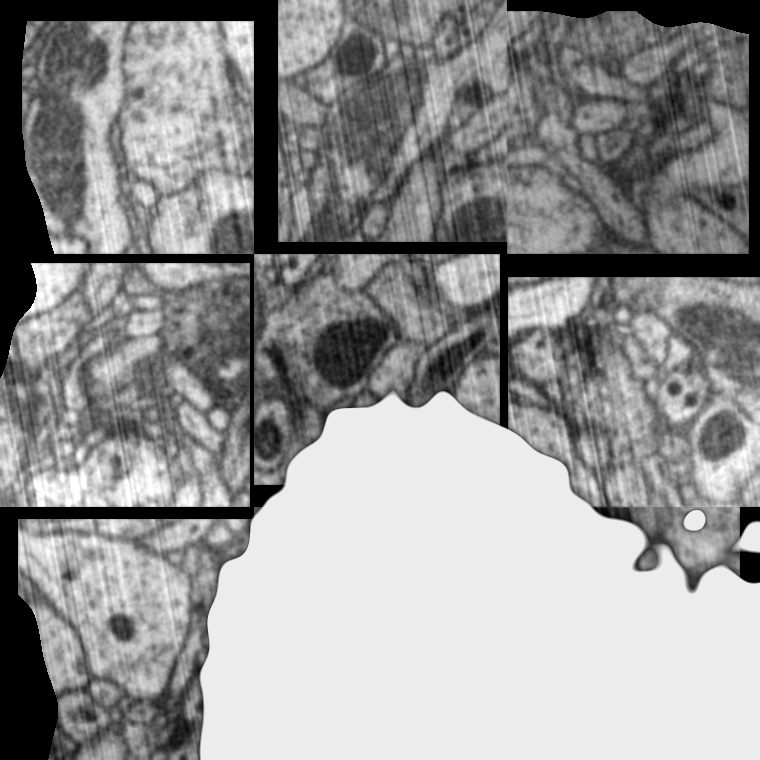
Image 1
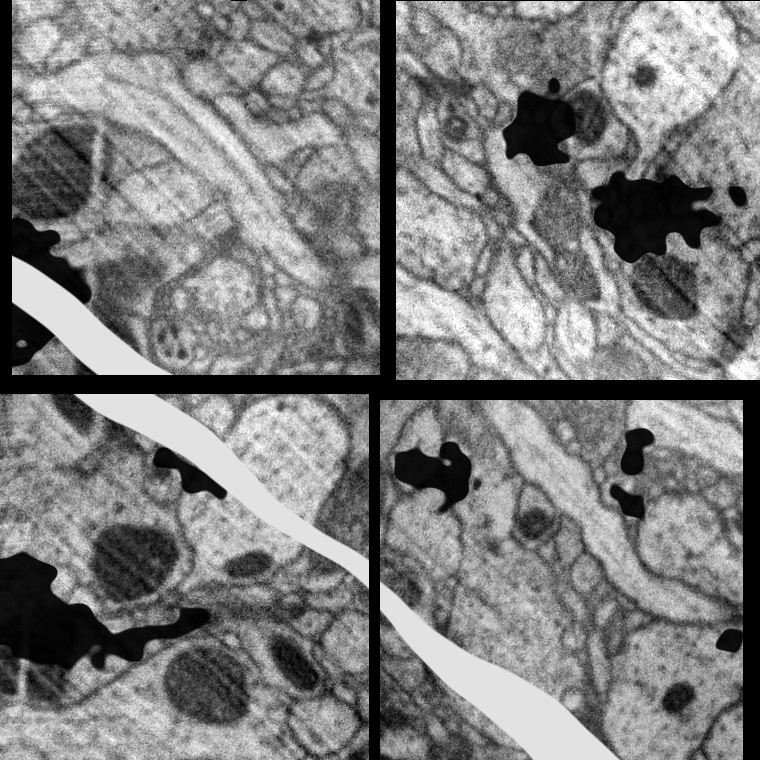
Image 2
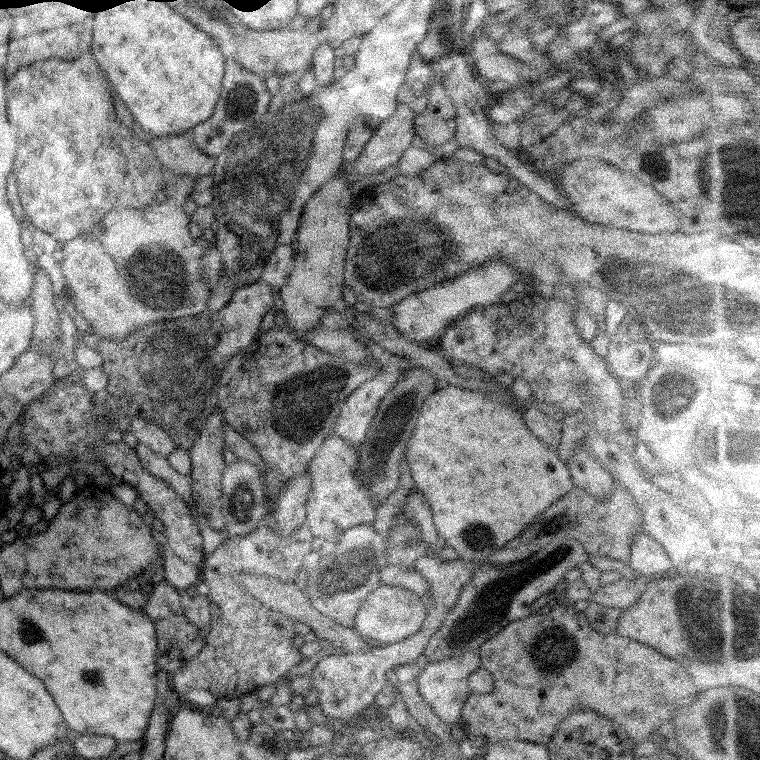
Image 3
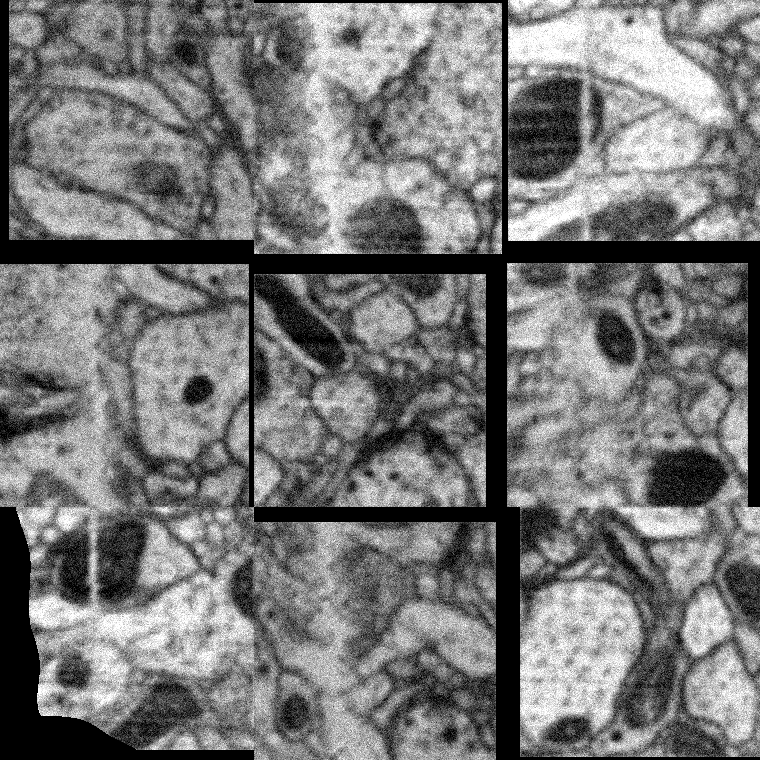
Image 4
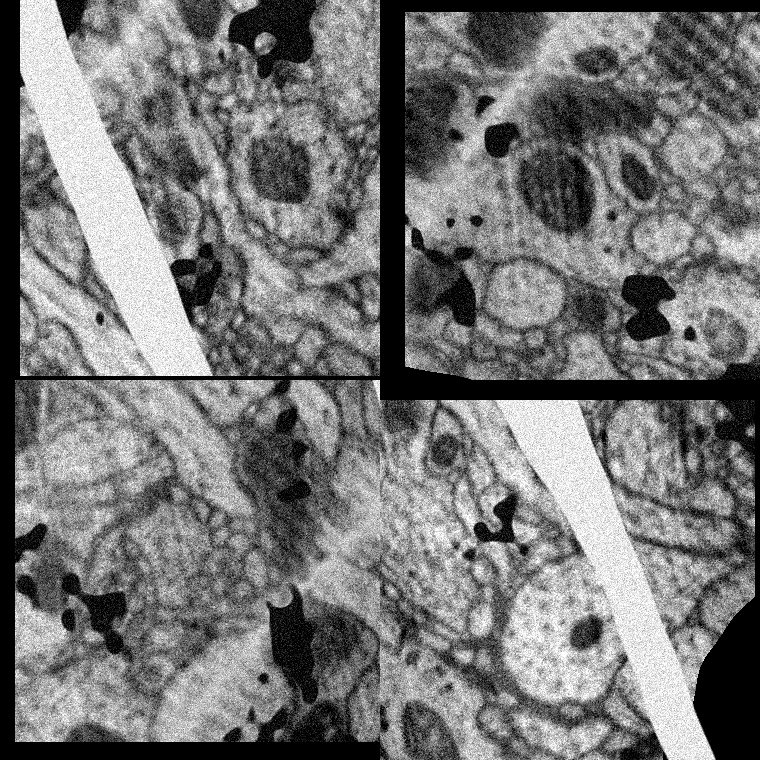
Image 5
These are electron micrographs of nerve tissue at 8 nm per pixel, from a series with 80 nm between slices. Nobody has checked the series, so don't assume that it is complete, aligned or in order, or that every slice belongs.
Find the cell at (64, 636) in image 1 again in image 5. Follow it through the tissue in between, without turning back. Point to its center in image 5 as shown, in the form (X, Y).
(695, 662)

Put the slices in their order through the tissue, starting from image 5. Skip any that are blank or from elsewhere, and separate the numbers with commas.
5, 2, 4, 1, 3

